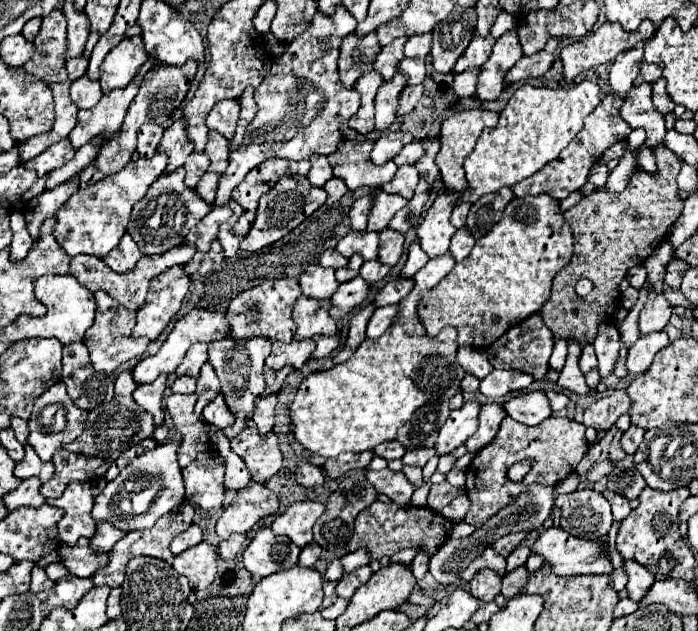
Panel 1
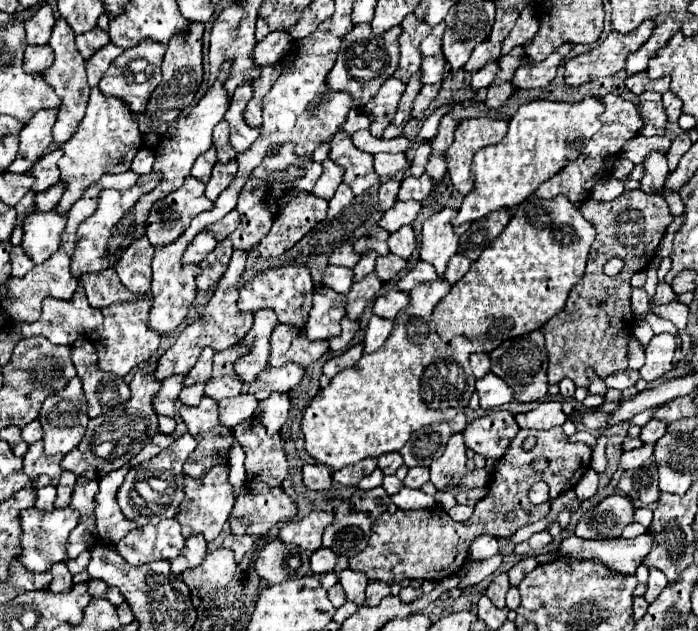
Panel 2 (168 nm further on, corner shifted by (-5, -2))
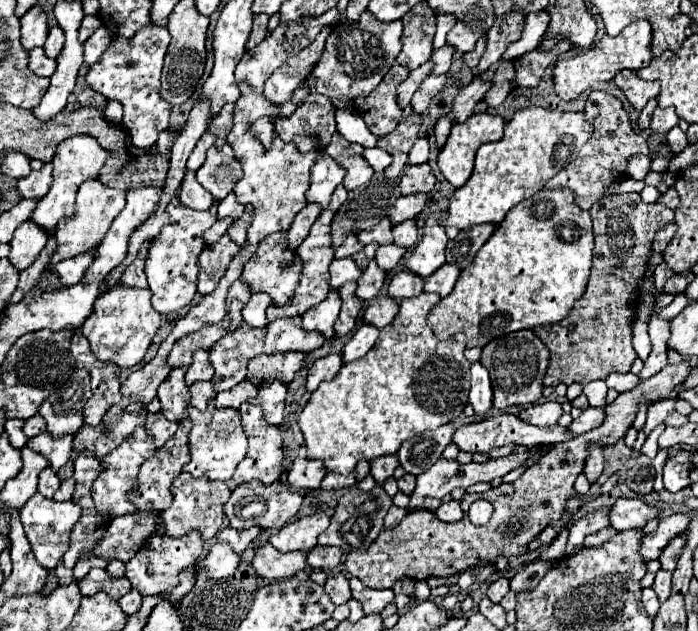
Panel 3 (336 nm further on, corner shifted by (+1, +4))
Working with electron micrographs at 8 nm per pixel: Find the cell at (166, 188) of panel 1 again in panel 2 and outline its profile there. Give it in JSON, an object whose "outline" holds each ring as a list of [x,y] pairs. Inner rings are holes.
{"outline":[[[188,176],[178,190],[154,204],[146,220],[146,238],[154,248],[164,248],[178,240],[192,218],[208,208],[212,202],[204,196],[204,184]]]}

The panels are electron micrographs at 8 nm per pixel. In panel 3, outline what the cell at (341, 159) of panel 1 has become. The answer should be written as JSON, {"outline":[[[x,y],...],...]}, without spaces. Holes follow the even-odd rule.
{"outline":[[[334,134],[330,144],[324,150],[328,156],[332,156],[346,170],[346,178],[344,178],[344,188],[346,190],[360,188],[362,184],[366,184],[372,178],[374,170],[362,158],[362,150],[364,150],[362,146],[346,142],[340,134]]]}

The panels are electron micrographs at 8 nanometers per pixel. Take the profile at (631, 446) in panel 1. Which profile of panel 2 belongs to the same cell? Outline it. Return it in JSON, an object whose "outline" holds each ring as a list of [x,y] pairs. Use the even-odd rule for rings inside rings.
{"outline":[[[650,420],[648,424],[642,426],[642,432],[640,432],[640,440],[644,444],[656,444],[656,440],[666,432],[666,422],[662,420]]]}

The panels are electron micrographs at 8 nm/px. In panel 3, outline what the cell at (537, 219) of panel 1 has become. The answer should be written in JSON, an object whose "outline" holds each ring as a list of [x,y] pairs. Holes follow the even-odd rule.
{"outline":[[[566,188],[540,190],[538,194],[510,210],[506,220],[478,250],[474,262],[460,272],[454,290],[432,308],[432,312],[428,314],[428,326],[440,340],[462,332],[468,336],[468,346],[484,348],[494,338],[506,336],[510,332],[558,324],[568,316],[574,302],[586,290],[592,268],[592,248],[592,218],[588,210],[582,210],[576,204],[574,194],[570,194],[570,190]]]}

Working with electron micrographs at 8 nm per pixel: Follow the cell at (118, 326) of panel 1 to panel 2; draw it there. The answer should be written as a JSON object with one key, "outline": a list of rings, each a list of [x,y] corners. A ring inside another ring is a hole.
{"outline":[[[148,294],[144,300],[138,302],[112,302],[110,306],[102,308],[104,324],[96,328],[90,340],[98,352],[98,366],[104,372],[126,376],[132,368],[144,364],[158,350],[160,336],[146,326],[150,306],[152,306],[152,296]]]}

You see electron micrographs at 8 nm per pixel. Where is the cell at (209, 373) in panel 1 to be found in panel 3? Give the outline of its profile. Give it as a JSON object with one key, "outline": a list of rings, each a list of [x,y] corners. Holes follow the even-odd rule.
{"outline":[[[242,322],[234,332],[228,332],[210,348],[210,362],[214,366],[214,390],[230,390],[246,378],[248,362],[262,354],[266,328],[254,328]]]}

